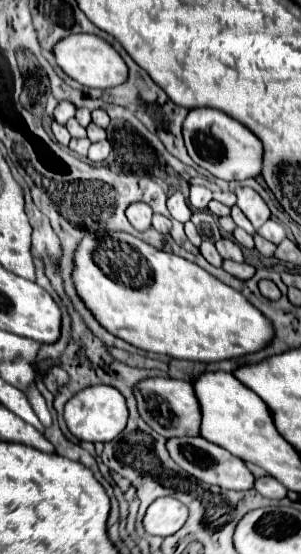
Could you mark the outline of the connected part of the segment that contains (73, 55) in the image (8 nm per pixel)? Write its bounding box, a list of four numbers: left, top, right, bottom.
[55,34,127,88]

